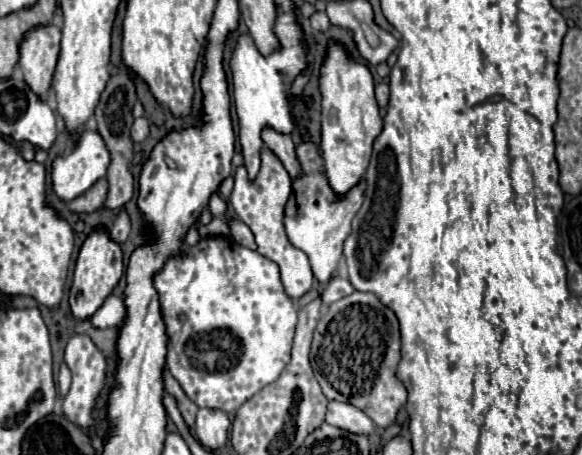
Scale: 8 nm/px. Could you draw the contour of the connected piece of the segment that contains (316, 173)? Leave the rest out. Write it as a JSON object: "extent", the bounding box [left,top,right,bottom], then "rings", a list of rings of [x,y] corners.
{"extent":[283,132,367,284],"rings":[[[309,132],[301,134],[301,142],[297,144],[297,160],[301,160],[301,172],[305,172],[305,176],[291,182],[293,190],[283,212],[283,222],[289,242],[307,254],[313,278],[319,284],[327,284],[339,264],[339,258],[343,254],[343,242],[351,234],[351,220],[363,204],[367,186],[365,180],[361,180],[345,196],[337,196],[329,186],[323,158],[319,154],[319,148],[313,144]]]}

